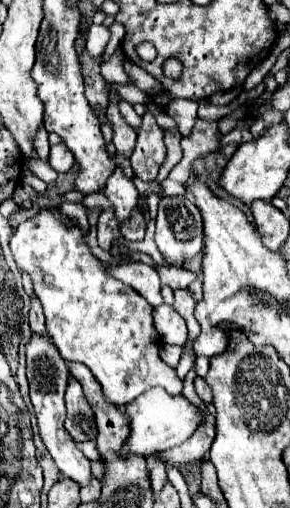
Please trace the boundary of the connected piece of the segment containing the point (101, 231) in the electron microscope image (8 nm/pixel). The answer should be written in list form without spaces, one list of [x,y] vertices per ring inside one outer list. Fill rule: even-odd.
[[[111,208],[105,212],[102,212],[97,222],[97,241],[99,246],[103,250],[110,251],[111,242],[115,239],[121,238],[119,232],[118,222],[111,217],[114,215],[114,211]]]

